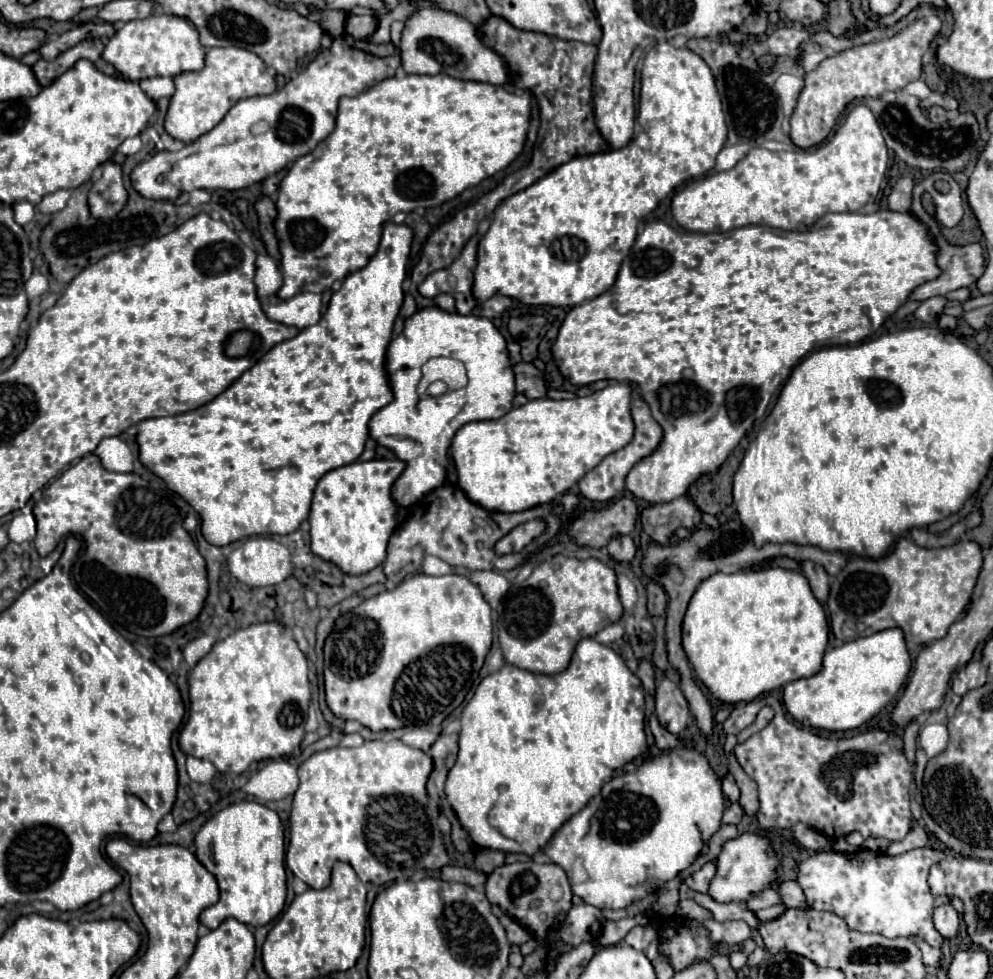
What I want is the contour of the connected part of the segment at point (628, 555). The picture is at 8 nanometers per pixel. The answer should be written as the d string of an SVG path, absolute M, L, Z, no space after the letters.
M630 535L612 537L610 543L606 545L606 549L616 561L630 561L634 557L634 553L636 553L636 545L634 545Z

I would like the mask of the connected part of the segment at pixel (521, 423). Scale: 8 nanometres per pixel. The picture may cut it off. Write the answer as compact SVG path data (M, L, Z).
M614 383L588 397L576 399L532 399L522 407L508 411L494 421L476 421L460 427L452 439L450 455L458 471L458 485L470 501L490 511L524 511L536 505L554 501L574 487L590 469L594 469L606 455L622 449L632 439L632 415L628 413L630 387Z

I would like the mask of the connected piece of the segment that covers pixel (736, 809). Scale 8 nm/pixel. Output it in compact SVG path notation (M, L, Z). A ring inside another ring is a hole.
M739 803L731 804L724 811L722 823L737 825L744 814L744 811Z

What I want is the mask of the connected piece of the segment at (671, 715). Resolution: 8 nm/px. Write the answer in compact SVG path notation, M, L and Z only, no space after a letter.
M664 679L656 687L656 715L662 723L662 727L666 727L674 735L678 735L686 729L686 723L690 717L688 701L684 699L678 685L670 679Z

